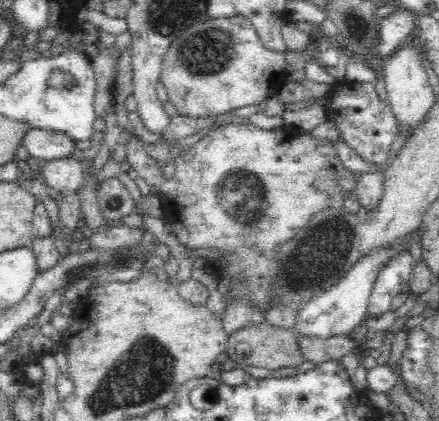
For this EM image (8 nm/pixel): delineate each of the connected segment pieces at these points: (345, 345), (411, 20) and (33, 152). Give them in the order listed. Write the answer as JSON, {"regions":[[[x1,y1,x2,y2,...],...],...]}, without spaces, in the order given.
{"regions":[[[298,335,297,342,299,346,299,352,303,354,303,360,308,362,314,362,315,364,320,364,335,359,341,359,349,352,353,352,354,348,359,345,359,342,357,342,353,338,353,336,348,335,332,336,331,338,326,339]],[[400,9,378,20,378,27,376,51,384,58,388,58,416,28,416,17,410,9]],[[32,128,22,138,22,145,29,156,44,158,48,161,70,156,76,141,62,132]]]}

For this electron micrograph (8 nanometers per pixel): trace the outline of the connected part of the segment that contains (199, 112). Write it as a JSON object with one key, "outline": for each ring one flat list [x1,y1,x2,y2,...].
{"outline":[[236,15,230,19,213,18,200,21,185,28,170,43,170,48,163,57,159,81,166,88,169,102,176,108,178,115,206,118,245,106,259,105,263,100,277,94,287,79,284,52,273,52,266,48,250,19]]}

